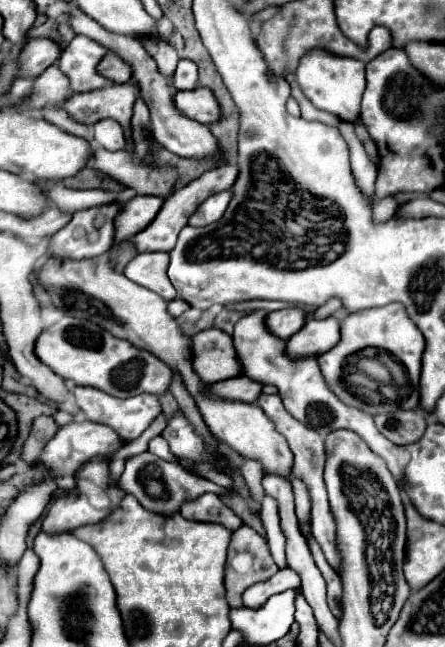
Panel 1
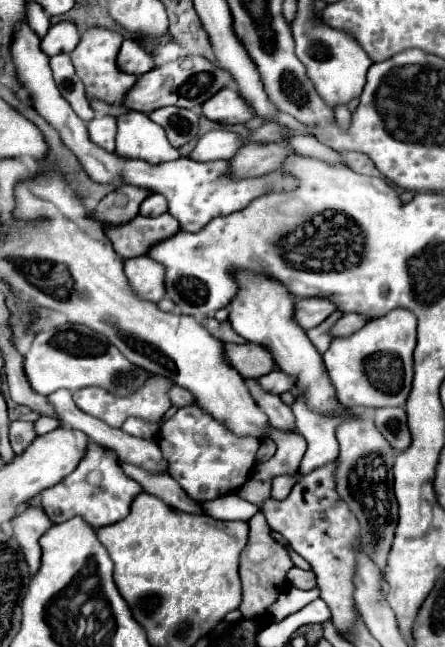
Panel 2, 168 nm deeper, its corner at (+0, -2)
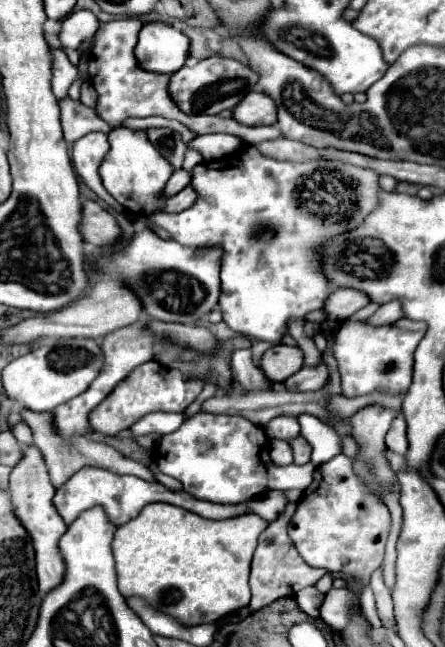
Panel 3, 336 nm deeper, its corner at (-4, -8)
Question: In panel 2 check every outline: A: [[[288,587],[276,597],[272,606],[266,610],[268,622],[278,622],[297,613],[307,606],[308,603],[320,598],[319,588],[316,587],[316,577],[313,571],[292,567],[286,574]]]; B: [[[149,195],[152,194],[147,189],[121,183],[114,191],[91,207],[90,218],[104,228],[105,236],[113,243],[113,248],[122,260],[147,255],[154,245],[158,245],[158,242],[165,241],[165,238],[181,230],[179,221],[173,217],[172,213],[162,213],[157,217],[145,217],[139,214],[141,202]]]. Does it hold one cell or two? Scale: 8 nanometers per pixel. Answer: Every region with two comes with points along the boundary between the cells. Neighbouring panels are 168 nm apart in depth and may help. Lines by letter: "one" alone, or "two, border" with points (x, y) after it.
A: two, border (315, 585), (313, 588), (308, 589), (292, 585), (288, 586)
B: two, border (138, 214), (121, 224), (107, 225), (104, 228)

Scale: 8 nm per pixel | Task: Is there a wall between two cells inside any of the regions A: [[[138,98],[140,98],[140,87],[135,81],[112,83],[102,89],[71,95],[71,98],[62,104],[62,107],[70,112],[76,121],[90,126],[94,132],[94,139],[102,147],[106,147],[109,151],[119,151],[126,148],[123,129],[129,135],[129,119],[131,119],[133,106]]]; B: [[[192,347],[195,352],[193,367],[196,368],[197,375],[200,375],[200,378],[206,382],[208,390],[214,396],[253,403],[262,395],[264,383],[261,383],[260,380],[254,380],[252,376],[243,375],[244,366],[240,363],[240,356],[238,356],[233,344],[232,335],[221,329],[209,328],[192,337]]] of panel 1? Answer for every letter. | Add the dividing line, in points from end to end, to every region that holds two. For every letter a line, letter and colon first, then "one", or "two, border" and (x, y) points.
A: two, border (91, 127), (101, 118), (110, 117), (123, 128)
B: two, border (242, 374), (224, 378), (208, 386)

